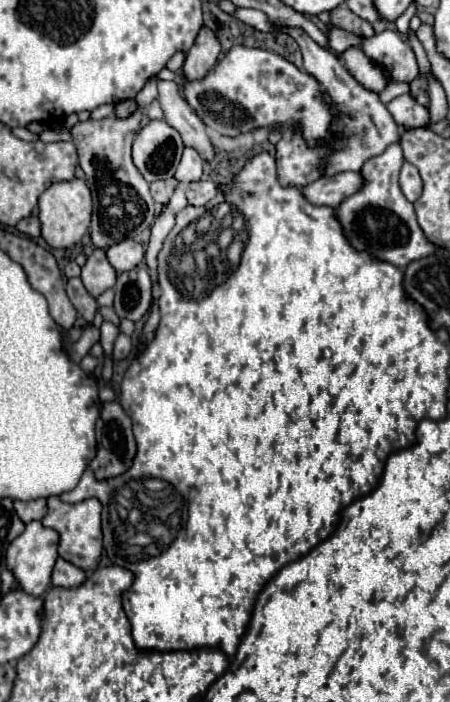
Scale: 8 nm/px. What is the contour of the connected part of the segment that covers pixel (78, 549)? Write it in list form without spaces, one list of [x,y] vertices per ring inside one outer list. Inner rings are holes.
[[[49,496],[47,514],[41,522],[43,522],[43,526],[57,530],[61,558],[73,562],[75,566],[83,568],[85,572],[91,572],[97,568],[103,544],[101,544],[101,504],[95,498],[83,500],[77,504],[65,504],[57,496]]]

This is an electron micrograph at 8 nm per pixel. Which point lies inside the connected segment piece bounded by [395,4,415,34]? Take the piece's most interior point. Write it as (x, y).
(402, 24)

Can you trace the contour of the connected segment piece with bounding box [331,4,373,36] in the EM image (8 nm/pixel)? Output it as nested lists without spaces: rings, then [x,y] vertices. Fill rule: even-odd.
[[[345,4],[337,6],[335,10],[331,10],[331,26],[353,32],[357,36],[373,36],[373,28],[367,20],[355,16]]]

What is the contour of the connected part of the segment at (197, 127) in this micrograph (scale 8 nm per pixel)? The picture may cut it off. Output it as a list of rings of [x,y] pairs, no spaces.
[[[159,80],[157,86],[159,86],[159,104],[165,112],[165,120],[181,134],[185,146],[195,148],[205,162],[211,162],[215,158],[215,148],[211,144],[211,138],[207,136],[207,128],[197,118],[193,108],[183,100],[177,82]]]

